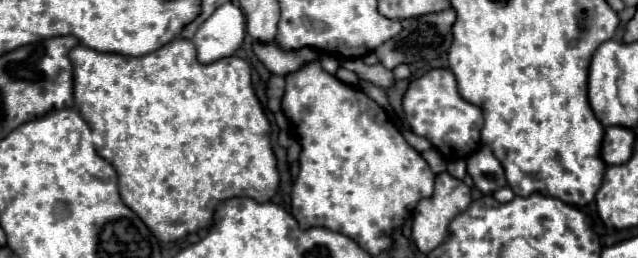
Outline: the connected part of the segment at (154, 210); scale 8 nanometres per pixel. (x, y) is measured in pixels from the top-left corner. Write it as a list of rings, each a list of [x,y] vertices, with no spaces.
[[[175,38],[173,42],[161,46],[159,50],[139,56],[139,58],[127,58],[121,54],[111,54],[111,52],[97,52],[91,50],[85,44],[75,46],[69,52],[71,64],[73,64],[73,83],[74,83],[74,106],[83,116],[83,120],[89,124],[91,134],[93,134],[93,146],[101,158],[105,158],[119,176],[119,192],[123,202],[149,226],[149,230],[161,240],[161,242],[173,242],[177,238],[183,238],[189,232],[197,232],[201,228],[209,228],[209,218],[213,218],[213,208],[219,200],[233,196],[247,196],[257,202],[269,202],[273,194],[277,192],[279,184],[279,172],[277,172],[277,160],[271,148],[269,140],[269,130],[271,124],[267,120],[267,114],[259,102],[259,98],[253,92],[251,86],[251,68],[245,60],[237,56],[229,56],[223,60],[217,60],[213,64],[201,64],[195,56],[195,46],[187,38]]]

